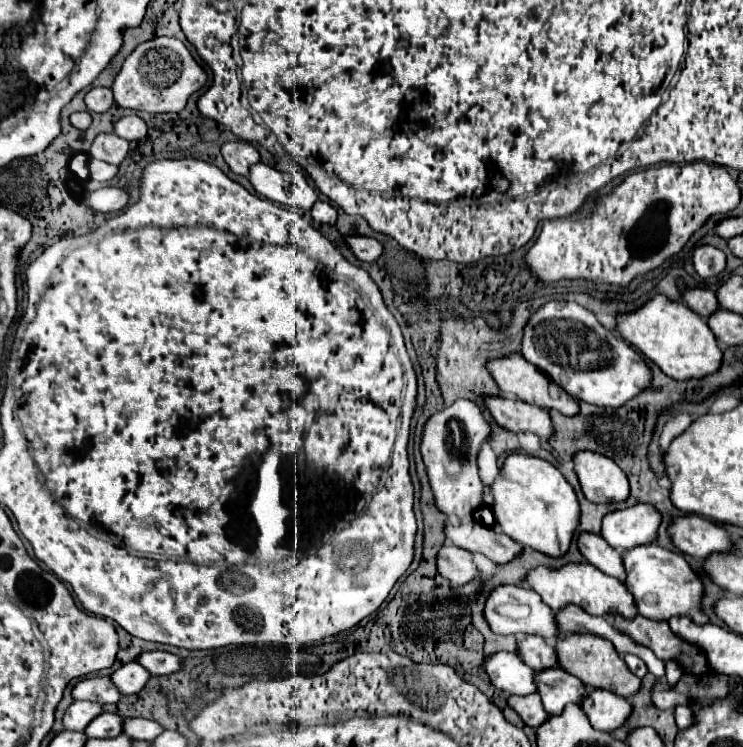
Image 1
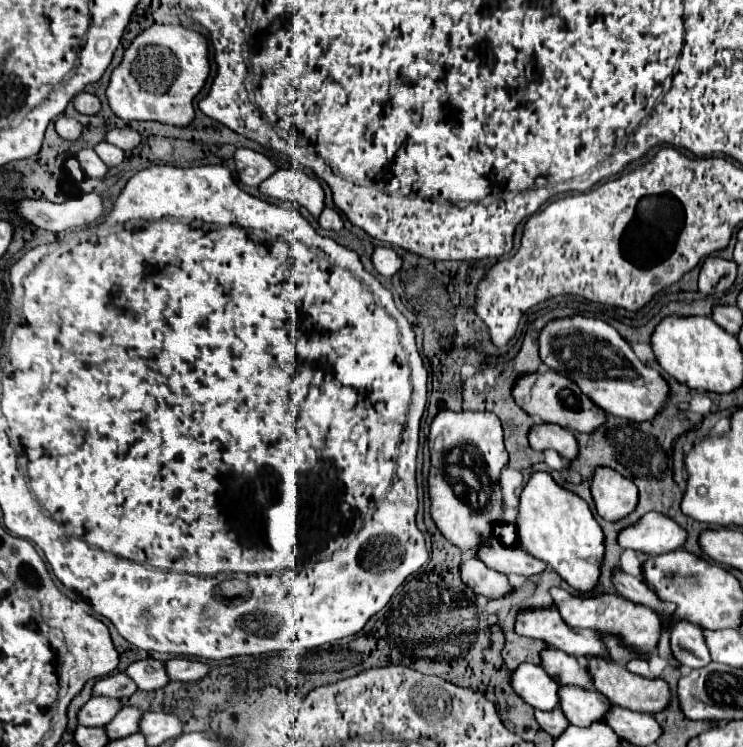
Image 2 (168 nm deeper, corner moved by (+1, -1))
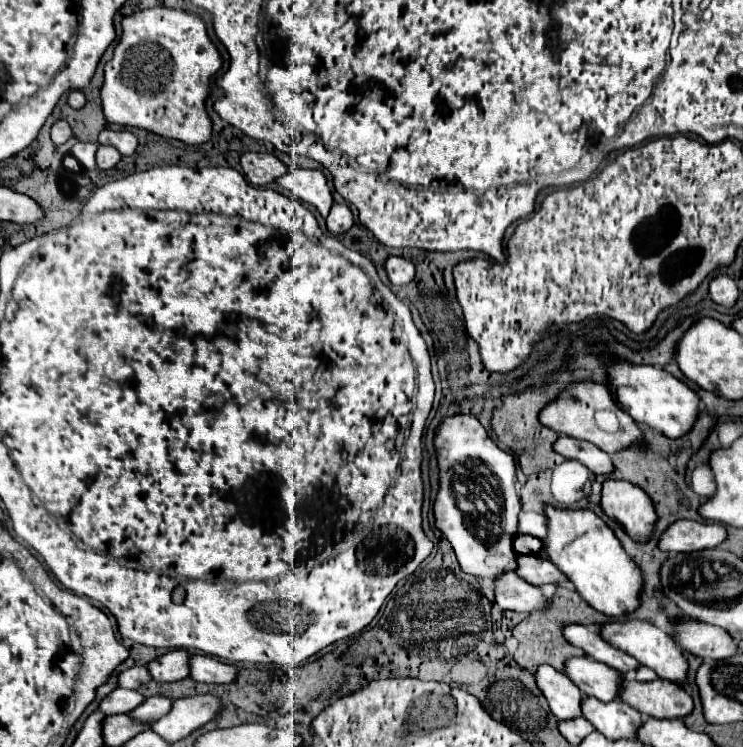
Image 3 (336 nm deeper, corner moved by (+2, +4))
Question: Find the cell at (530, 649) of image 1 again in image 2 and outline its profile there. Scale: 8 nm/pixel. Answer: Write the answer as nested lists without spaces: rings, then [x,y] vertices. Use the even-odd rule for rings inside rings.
[[[546,648],[542,652],[542,666],[548,670],[548,674],[560,684],[560,686],[580,686],[580,688],[592,688],[592,676],[588,668],[574,658],[564,654],[562,650]]]

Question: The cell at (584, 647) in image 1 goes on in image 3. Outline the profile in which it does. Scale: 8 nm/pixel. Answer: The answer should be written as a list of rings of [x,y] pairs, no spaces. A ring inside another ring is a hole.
[[[621,677],[619,697],[633,705],[639,713],[659,719],[679,719],[693,711],[693,699],[673,681],[649,681],[641,683],[635,679]]]

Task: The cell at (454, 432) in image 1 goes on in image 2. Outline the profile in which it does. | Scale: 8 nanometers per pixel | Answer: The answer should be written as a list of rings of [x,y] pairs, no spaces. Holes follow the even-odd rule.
[[[442,410],[430,426],[430,514],[438,530],[458,550],[476,556],[482,542],[492,538],[492,528],[504,522],[500,472],[508,464],[502,426],[494,414]]]

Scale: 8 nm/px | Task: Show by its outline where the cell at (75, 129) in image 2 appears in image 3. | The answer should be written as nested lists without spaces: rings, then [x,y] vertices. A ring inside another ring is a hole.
[[[59,119],[59,121],[51,127],[51,139],[53,139],[55,145],[67,143],[71,137],[73,137],[73,131],[71,131],[71,127],[69,127],[69,123],[67,123],[65,119]]]

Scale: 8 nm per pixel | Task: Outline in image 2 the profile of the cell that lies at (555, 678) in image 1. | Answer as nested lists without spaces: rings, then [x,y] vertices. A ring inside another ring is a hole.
[[[578,686],[560,688],[560,706],[574,726],[590,726],[594,722],[604,722],[610,700],[598,690],[578,690]]]

